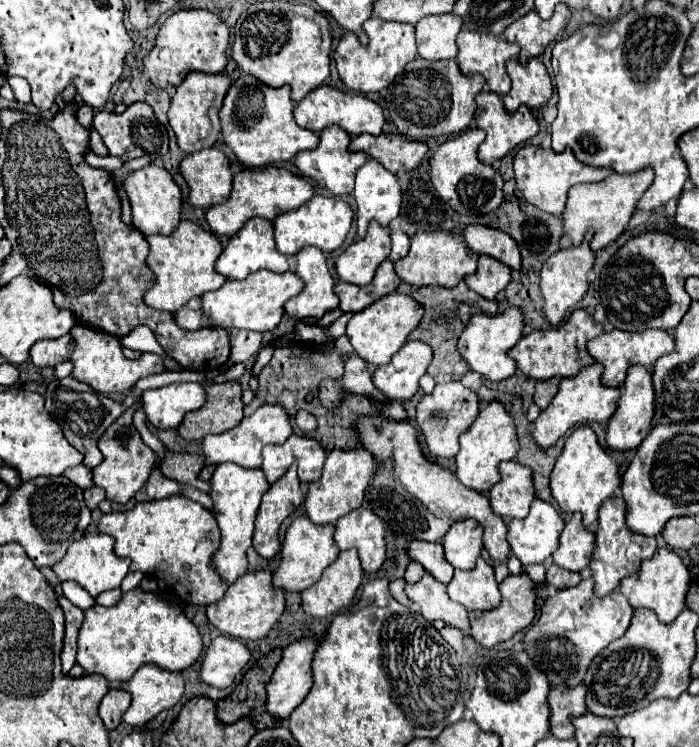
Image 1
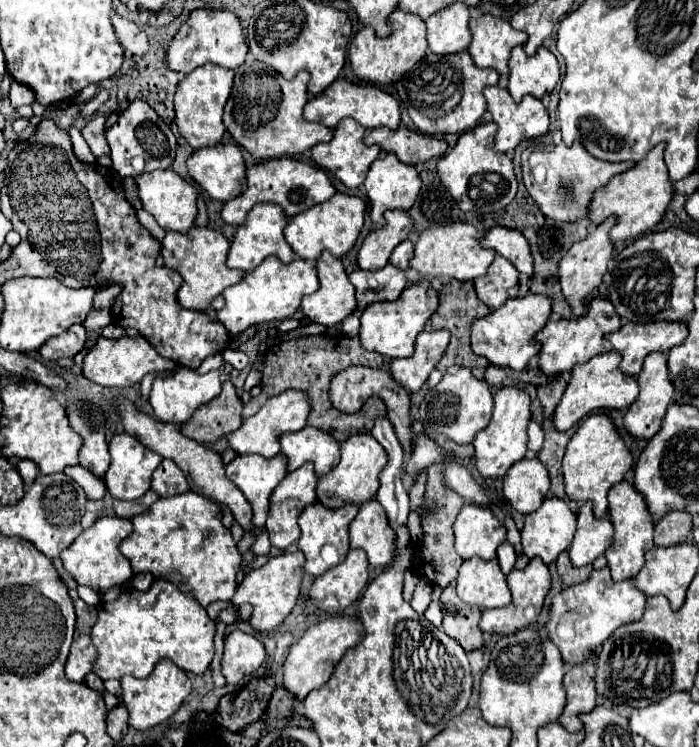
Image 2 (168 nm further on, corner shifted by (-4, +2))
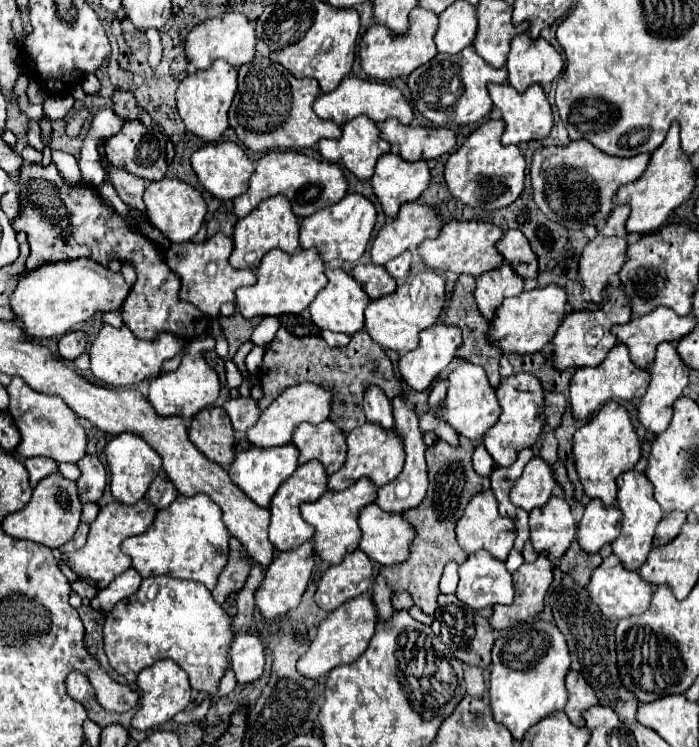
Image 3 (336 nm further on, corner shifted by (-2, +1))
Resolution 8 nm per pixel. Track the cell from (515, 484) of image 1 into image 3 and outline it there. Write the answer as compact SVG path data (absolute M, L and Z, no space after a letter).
M534 457L528 461L518 483L512 487L510 501L524 511L532 511L534 507L540 507L548 501L554 485L556 481L550 465L544 459Z

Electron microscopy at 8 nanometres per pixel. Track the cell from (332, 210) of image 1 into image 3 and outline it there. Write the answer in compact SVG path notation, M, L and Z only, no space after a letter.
M348 193L338 203L324 207L324 209L316 211L314 215L302 219L302 223L300 223L300 247L302 249L316 249L324 263L330 263L334 259L354 263L366 251L374 223L376 223L374 205L364 195Z

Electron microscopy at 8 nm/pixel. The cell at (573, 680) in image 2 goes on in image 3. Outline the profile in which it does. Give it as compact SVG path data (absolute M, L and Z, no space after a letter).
M572 669L566 675L566 689L568 689L568 703L564 713L576 727L584 727L582 711L586 711L592 705L598 705L598 697L592 691L592 687L586 683L586 679Z

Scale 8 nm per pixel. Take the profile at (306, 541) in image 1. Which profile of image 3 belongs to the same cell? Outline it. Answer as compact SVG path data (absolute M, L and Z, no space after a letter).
M358 479L352 487L344 491L326 491L318 501L304 503L300 507L302 519L314 527L314 553L326 561L328 565L338 565L344 559L346 553L356 549L356 543L360 539L360 527L358 527L358 513L362 507L372 503L376 499L376 487L368 479Z

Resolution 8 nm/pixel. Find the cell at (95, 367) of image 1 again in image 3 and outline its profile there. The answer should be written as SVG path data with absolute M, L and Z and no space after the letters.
M104 325L98 337L94 339L88 355L90 355L90 371L98 381L110 387L132 387L142 379L152 379L160 373L160 365L166 359L176 357L184 347L184 339L176 335L158 335L154 341L138 339L126 325L120 329L112 325Z

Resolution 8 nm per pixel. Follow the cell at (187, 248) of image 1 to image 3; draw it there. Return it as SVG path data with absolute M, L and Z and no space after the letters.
M216 233L214 237L202 241L202 243L172 243L170 249L166 251L166 263L172 271L178 273L180 277L180 299L192 303L204 315L208 317L218 317L220 305L226 301L234 301L234 291L242 285L252 285L256 283L256 275L252 269L234 269L228 263L228 257L232 253L232 239Z

